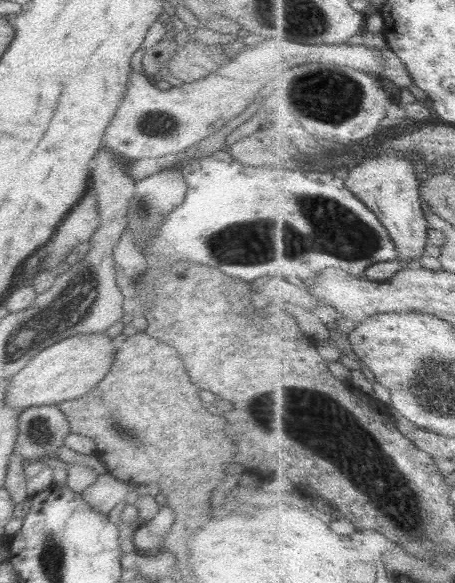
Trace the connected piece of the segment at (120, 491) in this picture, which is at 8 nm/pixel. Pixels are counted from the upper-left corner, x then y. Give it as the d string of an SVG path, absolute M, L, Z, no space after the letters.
M111 473L100 474L98 479L82 492L87 504L102 513L109 514L110 510L119 502L126 500L129 494L129 485Z

